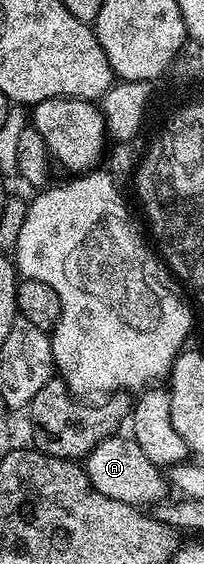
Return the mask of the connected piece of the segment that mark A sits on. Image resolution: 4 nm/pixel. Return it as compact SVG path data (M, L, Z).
M116 434L109 437L86 456L85 467L89 482L93 482L93 486L105 494L105 498L117 498L126 504L154 506L160 500L168 499L169 485L160 465L149 462L135 439L124 436Z

